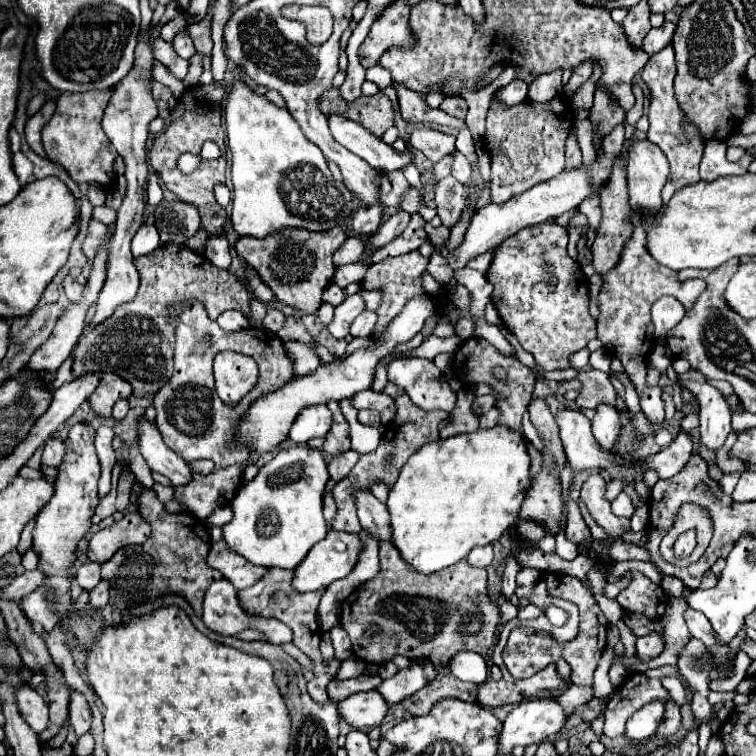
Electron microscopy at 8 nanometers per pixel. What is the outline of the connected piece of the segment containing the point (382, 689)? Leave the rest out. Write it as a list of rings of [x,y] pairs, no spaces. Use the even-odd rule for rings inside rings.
[[[417,659],[409,669],[401,669],[391,679],[383,681],[377,691],[383,695],[383,699],[389,703],[389,707],[397,705],[399,701],[411,697],[415,691],[423,689],[427,683],[431,683],[437,677],[437,669],[427,659]]]

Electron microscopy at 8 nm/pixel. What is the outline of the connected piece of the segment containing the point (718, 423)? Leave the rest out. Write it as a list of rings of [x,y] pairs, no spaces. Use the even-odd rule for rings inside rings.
[[[681,379],[681,383],[689,391],[693,391],[695,397],[699,399],[701,443],[711,451],[719,451],[719,447],[725,443],[727,435],[731,433],[731,409],[727,405],[723,393],[719,393],[715,387],[709,387],[707,383],[699,383],[699,381]],[[697,391],[703,391],[703,393],[697,393]]]

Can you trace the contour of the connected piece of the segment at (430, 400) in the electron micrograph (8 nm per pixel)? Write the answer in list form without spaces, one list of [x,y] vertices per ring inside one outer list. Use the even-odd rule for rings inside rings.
[[[391,359],[387,365],[387,379],[395,387],[403,389],[423,411],[439,409],[451,413],[455,409],[455,393],[449,389],[443,373],[429,359]]]

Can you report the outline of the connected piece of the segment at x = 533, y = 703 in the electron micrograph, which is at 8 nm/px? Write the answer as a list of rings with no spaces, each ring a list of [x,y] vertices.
[[[535,697],[519,703],[505,719],[499,735],[499,753],[511,755],[515,745],[543,743],[565,727],[567,715],[557,699]]]

